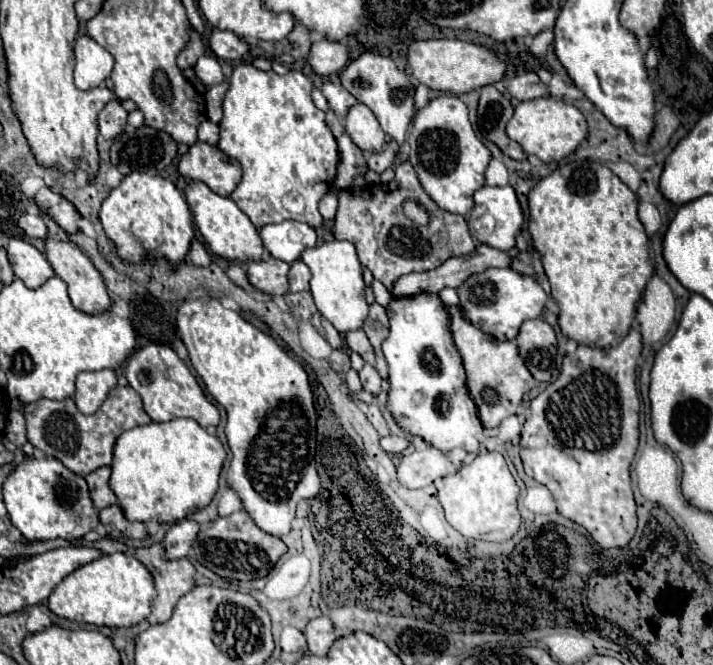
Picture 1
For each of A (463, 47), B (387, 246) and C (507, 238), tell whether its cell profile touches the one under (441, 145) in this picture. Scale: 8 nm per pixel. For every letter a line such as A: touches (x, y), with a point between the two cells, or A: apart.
A: touches (448, 93)
B: touches (428, 194)
C: touches (473, 199)

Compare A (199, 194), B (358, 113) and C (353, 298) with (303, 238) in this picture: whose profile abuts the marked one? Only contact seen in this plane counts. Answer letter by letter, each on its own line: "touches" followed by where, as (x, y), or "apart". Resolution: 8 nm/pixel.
A: touches (260, 239)
B: apart
C: touches (309, 247)

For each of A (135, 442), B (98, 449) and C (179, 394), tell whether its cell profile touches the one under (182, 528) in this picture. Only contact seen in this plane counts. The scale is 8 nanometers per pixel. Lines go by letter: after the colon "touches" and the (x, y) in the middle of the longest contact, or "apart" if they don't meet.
A: touches (181, 519)
B: apart
C: apart

